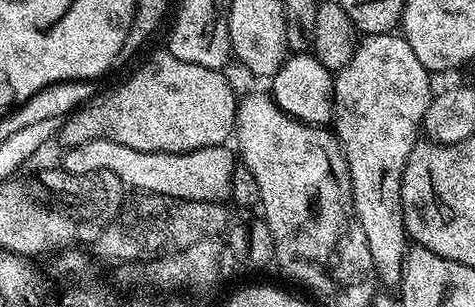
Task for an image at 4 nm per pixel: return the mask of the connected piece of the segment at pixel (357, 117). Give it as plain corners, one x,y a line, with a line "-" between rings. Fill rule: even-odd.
397,33
367,34
354,47
352,60
333,75
334,113
332,130
350,173
350,191
354,197
354,211
364,228
364,240
372,252
374,272
379,279
397,283
402,274
402,260
408,249
408,235
402,215
402,177
408,156
420,138
422,117
432,97
431,71
416,60
416,52

